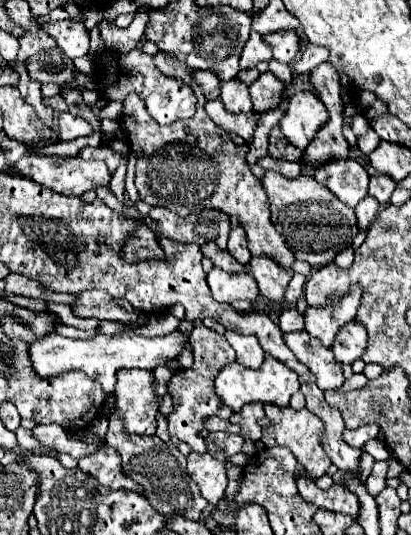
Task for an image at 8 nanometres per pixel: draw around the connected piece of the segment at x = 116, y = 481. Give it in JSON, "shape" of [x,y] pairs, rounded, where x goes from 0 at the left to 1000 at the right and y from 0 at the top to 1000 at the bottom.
{"shape":[[[251,834],[236,849],[197,856],[192,860],[192,875],[207,886],[221,886],[226,893],[236,893],[246,901],[246,908],[255,908],[255,912],[270,912],[270,916],[304,912],[304,916],[324,916],[324,920],[333,920],[343,927],[353,923],[353,916],[348,916],[343,905],[314,897],[299,886],[294,852],[270,834]]]}

